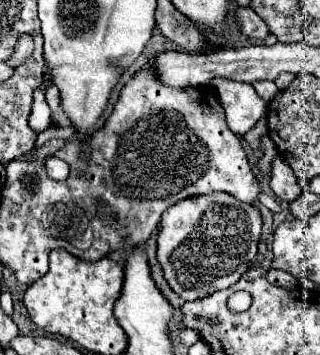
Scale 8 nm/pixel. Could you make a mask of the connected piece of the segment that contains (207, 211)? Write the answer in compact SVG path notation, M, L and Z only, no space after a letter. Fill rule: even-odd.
M210 192L194 196L170 206L160 220L158 234L158 262L164 268L164 278L182 300L198 300L216 290L226 290L250 268L252 258L258 254L262 234L262 218L256 206L238 202L226 192Z

